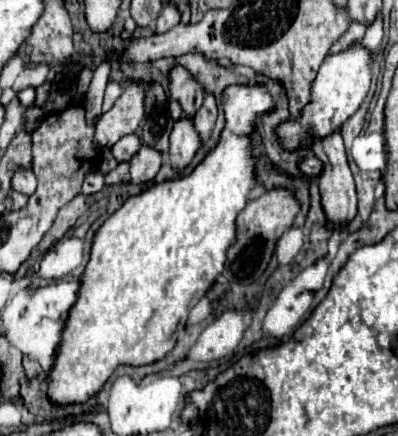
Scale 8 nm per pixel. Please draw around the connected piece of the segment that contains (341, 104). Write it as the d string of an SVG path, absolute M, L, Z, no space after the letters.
M355 42L347 50L341 50L337 54L329 54L325 58L325 62L321 64L319 74L313 82L311 104L305 106L301 120L291 118L289 122L279 126L279 130L277 130L279 140L291 150L299 148L299 146L309 148L309 144L311 144L309 138L323 138L323 136L331 134L333 130L339 130L343 126L343 122L351 114L357 112L357 108L363 104L363 100L369 92L371 64L373 64L373 54L361 42Z

